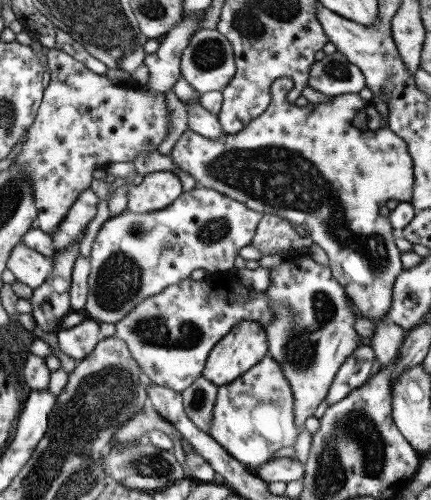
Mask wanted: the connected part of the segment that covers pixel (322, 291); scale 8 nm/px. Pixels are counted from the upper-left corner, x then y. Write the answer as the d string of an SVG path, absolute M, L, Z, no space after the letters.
M289 252L275 267L268 269L269 284L265 288L267 305L273 305L273 318L265 324L264 332L267 340L267 355L275 359L281 369L282 377L287 379L293 395L293 421L299 430L304 429L303 423L313 415L315 407L323 401L333 377L340 366L357 347L359 335L353 330L357 315L347 304L348 297L337 280L331 275L327 265L319 264L309 254Z

